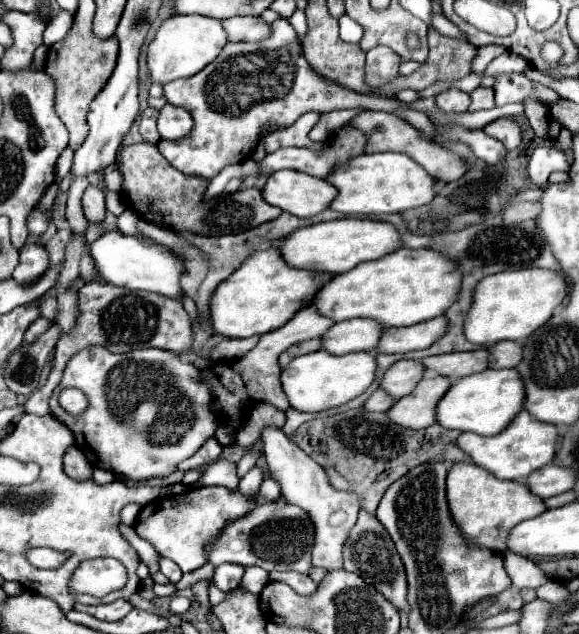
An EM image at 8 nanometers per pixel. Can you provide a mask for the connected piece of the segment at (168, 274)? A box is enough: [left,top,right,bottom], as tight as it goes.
[91,231,183,299]

